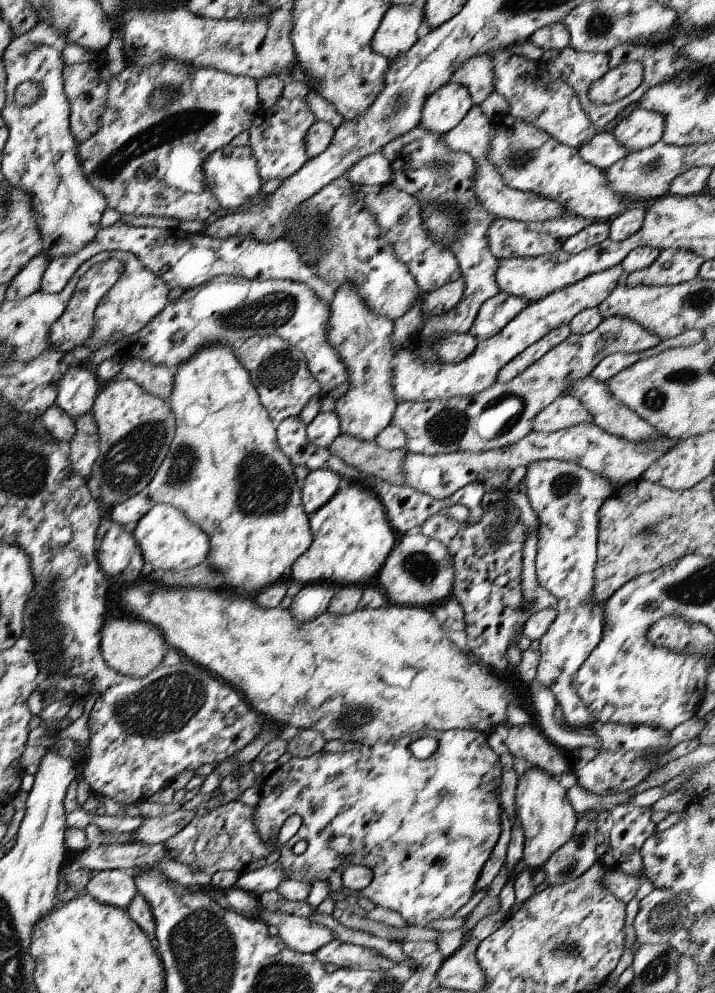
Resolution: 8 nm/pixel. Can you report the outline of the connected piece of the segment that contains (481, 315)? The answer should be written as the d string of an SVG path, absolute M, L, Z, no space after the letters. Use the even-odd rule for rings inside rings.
M502 292L498 293L486 300L479 308L469 333L478 341L498 334L508 322L514 320L516 315L528 306L528 303L530 302L526 299Z

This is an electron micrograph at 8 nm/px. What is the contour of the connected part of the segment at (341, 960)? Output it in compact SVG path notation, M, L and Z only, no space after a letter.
M334 939L315 952L316 958L322 964L334 964L337 968L346 966L372 966L383 971L390 970L397 965L380 952L369 947L354 945Z

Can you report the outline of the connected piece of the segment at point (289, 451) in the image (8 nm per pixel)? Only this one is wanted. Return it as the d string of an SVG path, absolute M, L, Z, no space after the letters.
M297 416L286 417L276 424L277 441L287 458L294 458L302 450L306 451L309 443L306 434L307 425Z

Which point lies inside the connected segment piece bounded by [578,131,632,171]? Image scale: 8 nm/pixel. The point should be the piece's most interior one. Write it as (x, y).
(602, 150)

